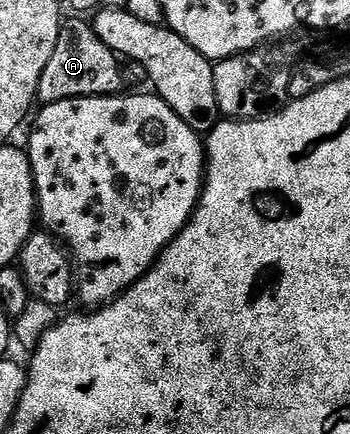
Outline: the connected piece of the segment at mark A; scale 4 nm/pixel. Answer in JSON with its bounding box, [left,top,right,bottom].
[37,19,125,105]

